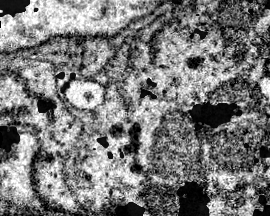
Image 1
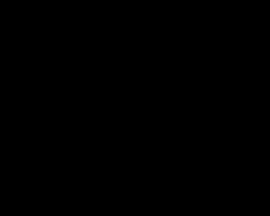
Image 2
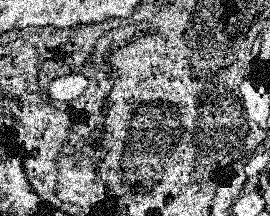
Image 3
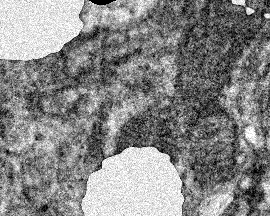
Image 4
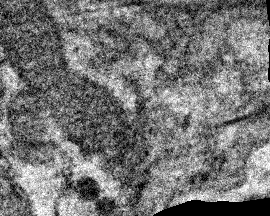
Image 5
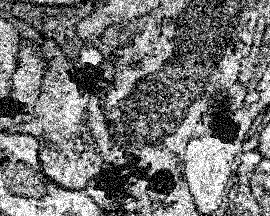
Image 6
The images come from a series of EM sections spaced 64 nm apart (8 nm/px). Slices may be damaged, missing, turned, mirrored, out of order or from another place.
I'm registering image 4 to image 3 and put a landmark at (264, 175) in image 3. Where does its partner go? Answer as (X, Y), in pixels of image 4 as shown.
(253, 195)

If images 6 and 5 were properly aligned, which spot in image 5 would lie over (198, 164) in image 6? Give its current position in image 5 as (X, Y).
(50, 175)

